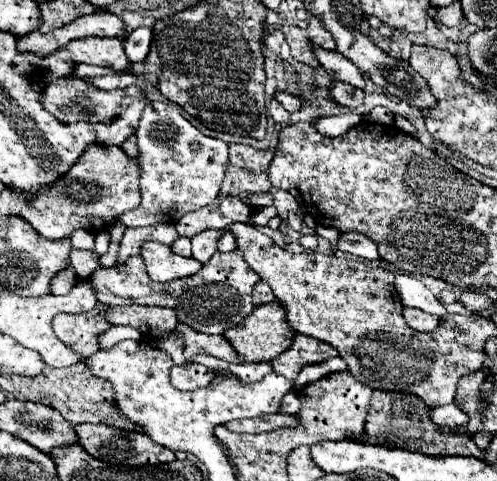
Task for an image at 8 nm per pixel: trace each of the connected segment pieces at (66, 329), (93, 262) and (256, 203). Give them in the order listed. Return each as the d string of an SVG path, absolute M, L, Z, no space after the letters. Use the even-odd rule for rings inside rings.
M96 304L96 308L86 314L58 314L53 318L52 326L56 336L82 356L98 352L98 336L112 328L104 316L104 304Z
M72 248L70 252L70 264L76 270L78 276L90 276L96 268L100 268L100 256L96 250L80 252L78 248Z
M262 193L262 194L241 194L242 200L251 206L254 207L266 207L273 204L273 197L271 193Z

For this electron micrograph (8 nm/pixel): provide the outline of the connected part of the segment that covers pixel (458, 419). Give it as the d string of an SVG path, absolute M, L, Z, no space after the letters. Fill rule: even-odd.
M452 402L452 404L448 404L448 406L434 408L434 410L432 410L432 420L434 420L434 424L438 424L438 426L460 426L460 424L464 424L464 420L468 420L468 418L466 418L466 414L462 414L462 410L456 408L456 404Z

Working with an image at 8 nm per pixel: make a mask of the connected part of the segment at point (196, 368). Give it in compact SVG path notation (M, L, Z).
M186 364L172 368L172 386L180 390L196 390L212 380L212 370L200 364Z

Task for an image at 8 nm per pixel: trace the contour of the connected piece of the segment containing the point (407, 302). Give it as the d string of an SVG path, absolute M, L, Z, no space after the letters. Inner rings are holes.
M397 274L394 286L403 306L418 308L441 318L447 314L444 305L420 280L407 274Z

